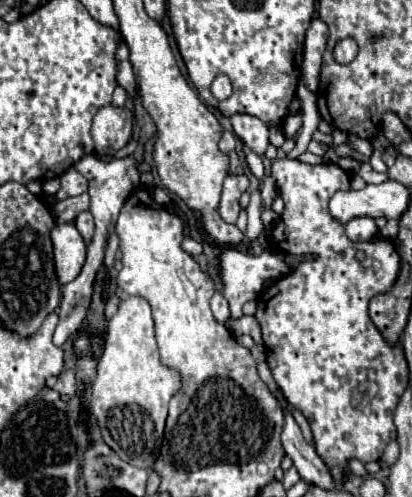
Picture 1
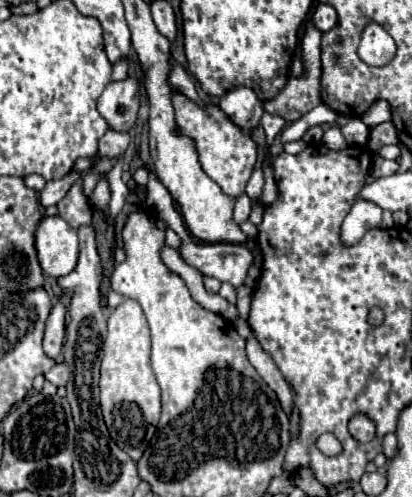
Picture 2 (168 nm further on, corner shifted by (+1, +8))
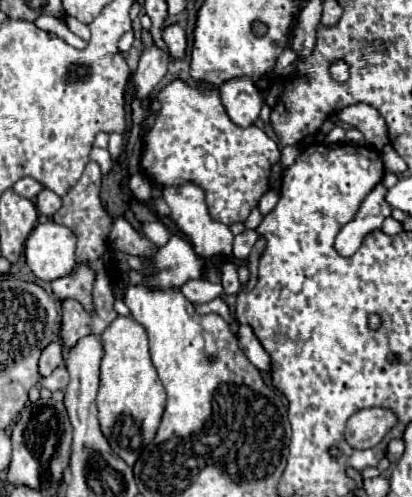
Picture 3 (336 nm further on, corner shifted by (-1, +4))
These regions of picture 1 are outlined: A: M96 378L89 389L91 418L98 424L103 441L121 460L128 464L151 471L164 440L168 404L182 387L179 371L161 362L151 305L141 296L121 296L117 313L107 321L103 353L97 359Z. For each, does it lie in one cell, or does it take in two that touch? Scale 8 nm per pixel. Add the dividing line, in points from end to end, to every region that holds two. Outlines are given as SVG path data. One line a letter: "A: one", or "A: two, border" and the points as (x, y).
A: one

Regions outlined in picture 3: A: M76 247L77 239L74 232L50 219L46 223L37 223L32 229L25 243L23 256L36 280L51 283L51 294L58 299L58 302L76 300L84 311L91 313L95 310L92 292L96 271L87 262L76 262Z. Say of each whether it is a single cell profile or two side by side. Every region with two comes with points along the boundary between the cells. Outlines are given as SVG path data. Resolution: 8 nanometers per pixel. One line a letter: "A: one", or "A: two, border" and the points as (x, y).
A: two, border (77, 263), (66, 275), (57, 277), (50, 282)

